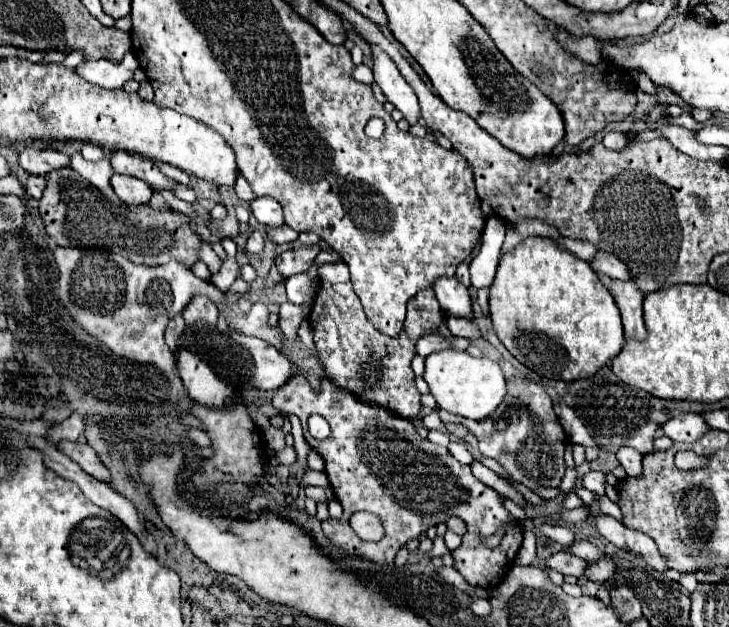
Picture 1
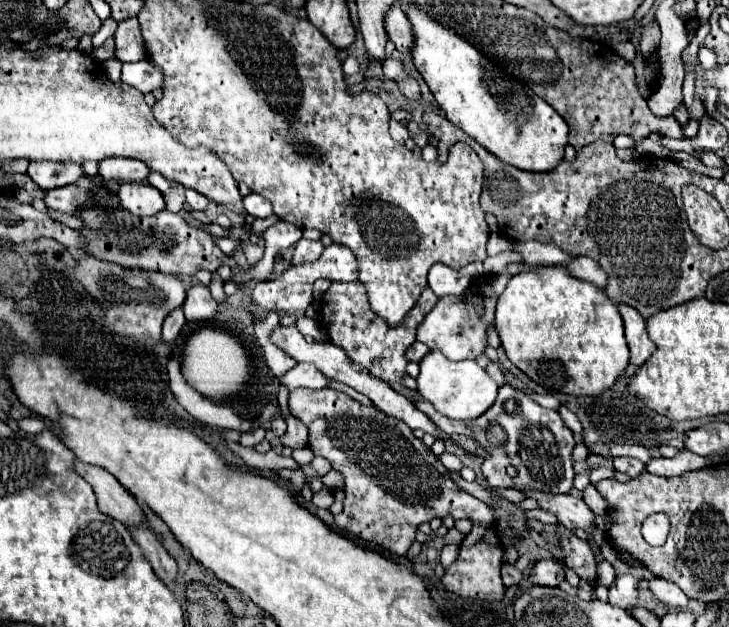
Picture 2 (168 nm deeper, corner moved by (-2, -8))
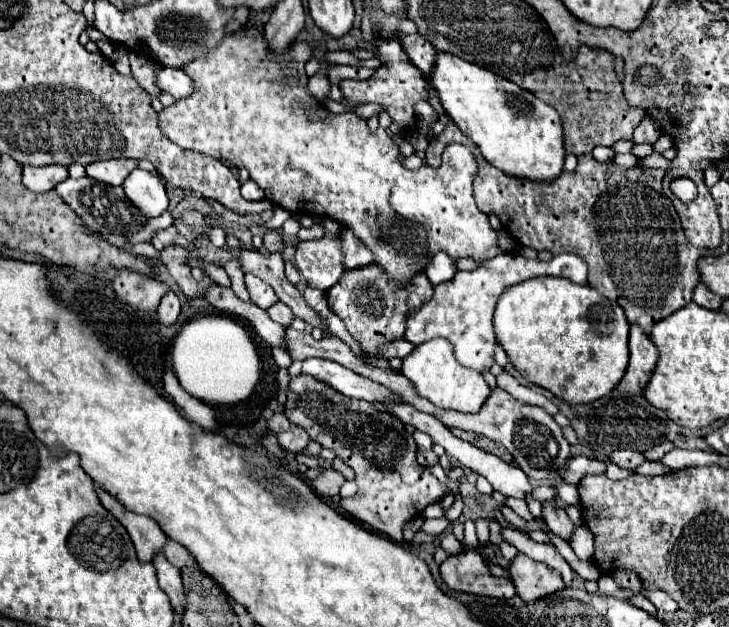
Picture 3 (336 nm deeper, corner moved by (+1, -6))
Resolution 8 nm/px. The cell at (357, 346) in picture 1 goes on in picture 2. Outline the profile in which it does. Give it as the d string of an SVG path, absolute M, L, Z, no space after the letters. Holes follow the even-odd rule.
M332 281L320 301L320 325L330 337L330 341L346 351L352 363L364 367L372 377L380 381L402 383L402 379L408 375L406 373L406 365L408 365L406 349L408 345L416 341L416 329L422 323L422 319L432 311L436 301L438 297L432 293L432 289L424 289L418 303L408 313L408 317L404 317L404 321L396 329L392 329L372 313L368 305L366 289L360 281L354 281L354 283Z

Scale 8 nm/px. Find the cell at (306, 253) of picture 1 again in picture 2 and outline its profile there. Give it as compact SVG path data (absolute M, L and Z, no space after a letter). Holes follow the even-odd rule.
M300 239L300 241L296 243L294 257L292 257L290 265L314 263L314 261L322 255L322 249L324 249L324 245L322 245L320 241L306 241L306 239Z

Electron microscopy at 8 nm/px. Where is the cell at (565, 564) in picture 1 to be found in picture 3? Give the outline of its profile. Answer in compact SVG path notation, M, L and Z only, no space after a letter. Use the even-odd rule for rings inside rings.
M517 553L517 557L511 559L507 571L511 575L511 581L515 583L517 595L525 603L535 603L537 599L543 599L543 595L553 595L565 589L559 571L547 567L545 563L533 561L523 553Z

